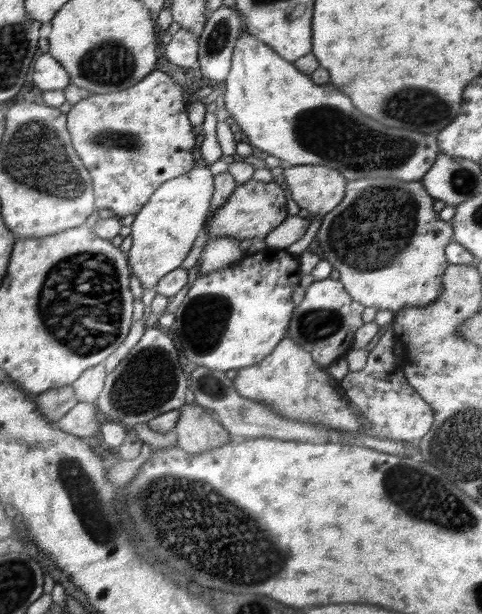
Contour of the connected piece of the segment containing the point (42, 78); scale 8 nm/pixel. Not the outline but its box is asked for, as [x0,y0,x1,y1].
[34,53,71,92]

